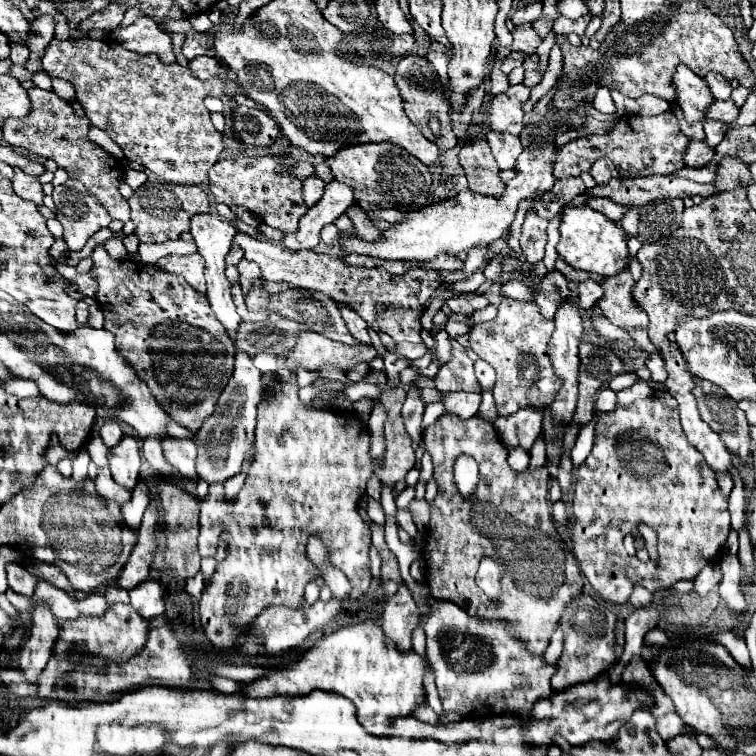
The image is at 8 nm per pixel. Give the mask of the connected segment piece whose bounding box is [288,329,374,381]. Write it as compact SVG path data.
M300 331L296 347L288 353L288 369L295 381L296 371L312 371L320 373L328 365L336 365L344 373L352 371L356 365L370 365L374 359L374 347L366 345L346 345L332 341L316 331Z

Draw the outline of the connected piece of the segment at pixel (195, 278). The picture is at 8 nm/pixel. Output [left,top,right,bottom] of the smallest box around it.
[156,253,206,295]

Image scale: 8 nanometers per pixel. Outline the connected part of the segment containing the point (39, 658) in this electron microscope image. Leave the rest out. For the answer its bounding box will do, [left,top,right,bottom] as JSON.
[18,603,58,683]

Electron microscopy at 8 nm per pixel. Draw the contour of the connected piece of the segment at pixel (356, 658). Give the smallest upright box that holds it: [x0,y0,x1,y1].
[246,621,426,737]

